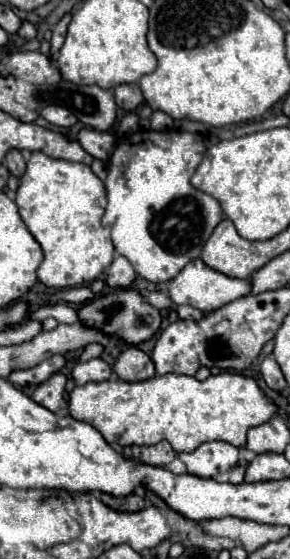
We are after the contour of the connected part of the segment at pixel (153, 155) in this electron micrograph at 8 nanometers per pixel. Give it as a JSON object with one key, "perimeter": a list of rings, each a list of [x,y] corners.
{"perimeter":[[[136,131],[134,135],[120,137],[116,149],[108,161],[106,197],[108,205],[102,217],[102,225],[112,231],[112,243],[120,255],[124,255],[134,271],[152,283],[166,283],[174,279],[184,265],[200,257],[204,243],[212,235],[214,227],[222,221],[220,203],[190,185],[190,177],[200,165],[206,151],[206,141],[198,133],[186,131]]]}

